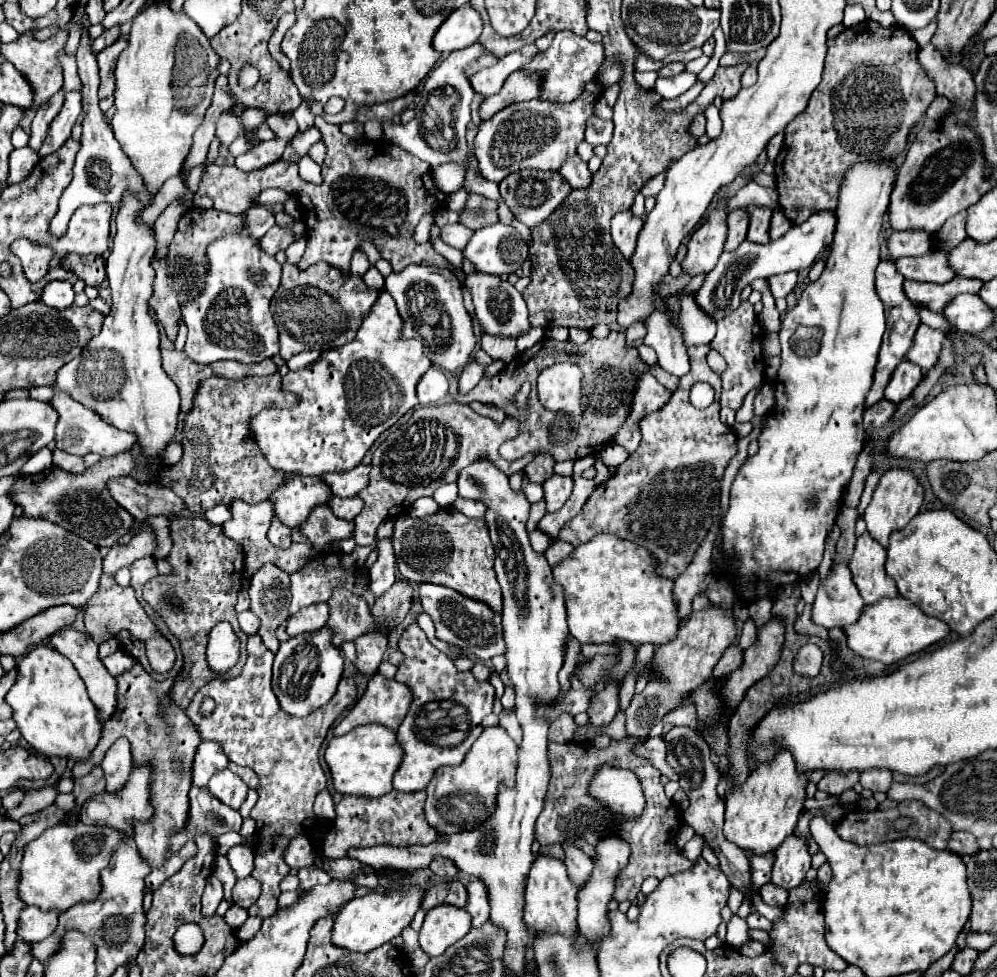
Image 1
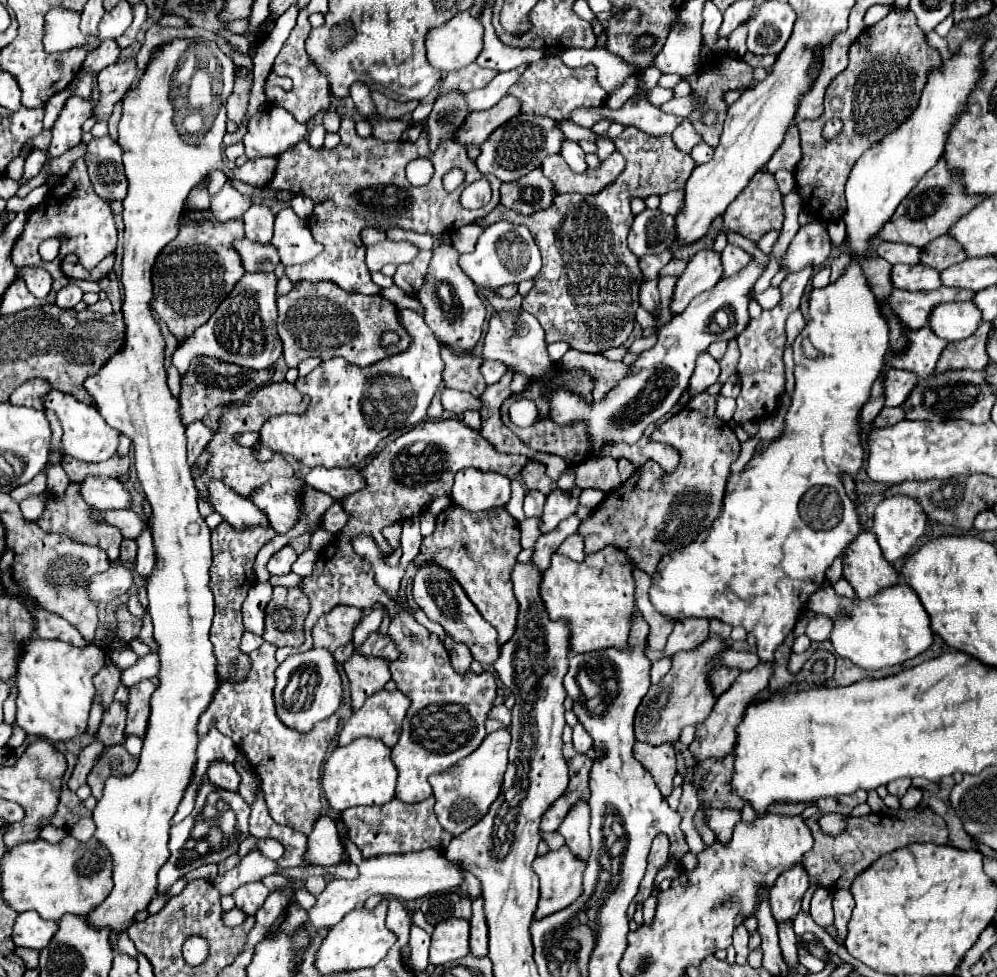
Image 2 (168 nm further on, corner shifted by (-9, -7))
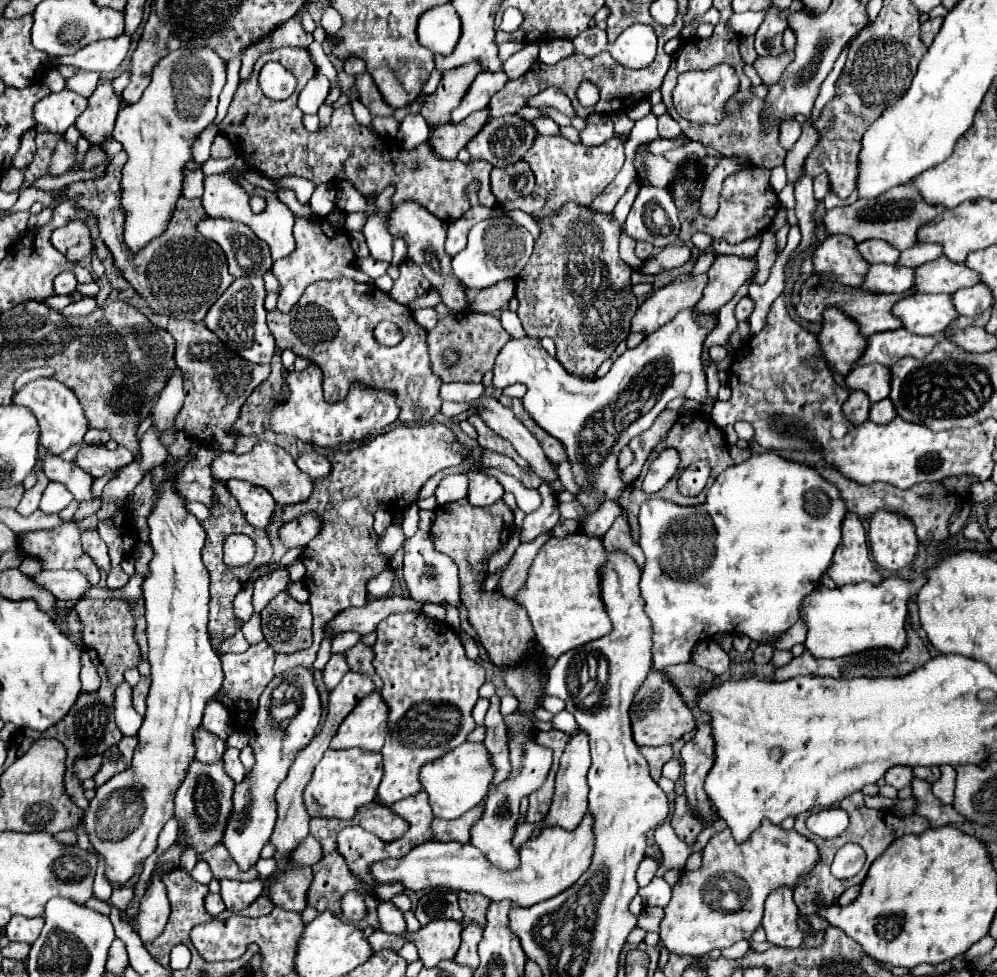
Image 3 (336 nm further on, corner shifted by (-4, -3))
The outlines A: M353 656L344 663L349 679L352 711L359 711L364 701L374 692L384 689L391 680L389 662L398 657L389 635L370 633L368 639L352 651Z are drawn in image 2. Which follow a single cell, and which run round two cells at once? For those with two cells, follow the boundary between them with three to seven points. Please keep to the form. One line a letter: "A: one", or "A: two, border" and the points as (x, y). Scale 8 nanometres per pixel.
A: two, border (353, 651), (367, 657), (379, 657), (388, 662)

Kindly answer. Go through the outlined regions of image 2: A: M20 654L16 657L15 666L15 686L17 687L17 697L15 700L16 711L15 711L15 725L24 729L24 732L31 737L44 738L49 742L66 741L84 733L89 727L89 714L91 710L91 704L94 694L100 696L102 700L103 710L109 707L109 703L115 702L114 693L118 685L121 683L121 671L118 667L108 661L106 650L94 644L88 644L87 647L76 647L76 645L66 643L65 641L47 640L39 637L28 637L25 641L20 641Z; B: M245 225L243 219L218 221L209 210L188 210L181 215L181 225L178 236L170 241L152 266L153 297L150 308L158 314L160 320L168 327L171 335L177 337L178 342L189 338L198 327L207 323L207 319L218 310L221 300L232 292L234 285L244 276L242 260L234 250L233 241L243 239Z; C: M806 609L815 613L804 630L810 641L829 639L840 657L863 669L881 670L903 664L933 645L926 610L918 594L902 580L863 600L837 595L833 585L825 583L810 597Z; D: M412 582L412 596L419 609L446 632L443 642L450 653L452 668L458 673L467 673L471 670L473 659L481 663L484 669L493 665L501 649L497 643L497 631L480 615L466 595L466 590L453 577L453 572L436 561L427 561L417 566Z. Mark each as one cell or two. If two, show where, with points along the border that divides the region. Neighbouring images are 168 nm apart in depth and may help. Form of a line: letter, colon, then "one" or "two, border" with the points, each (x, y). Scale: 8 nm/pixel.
A: two, border (108, 661), (92, 678), (96, 693)
B: one
C: two, border (815, 615), (824, 615), (830, 620), (829, 638)
D: two, border (446, 632), (454, 639), (461, 641), (469, 649), (473, 658)

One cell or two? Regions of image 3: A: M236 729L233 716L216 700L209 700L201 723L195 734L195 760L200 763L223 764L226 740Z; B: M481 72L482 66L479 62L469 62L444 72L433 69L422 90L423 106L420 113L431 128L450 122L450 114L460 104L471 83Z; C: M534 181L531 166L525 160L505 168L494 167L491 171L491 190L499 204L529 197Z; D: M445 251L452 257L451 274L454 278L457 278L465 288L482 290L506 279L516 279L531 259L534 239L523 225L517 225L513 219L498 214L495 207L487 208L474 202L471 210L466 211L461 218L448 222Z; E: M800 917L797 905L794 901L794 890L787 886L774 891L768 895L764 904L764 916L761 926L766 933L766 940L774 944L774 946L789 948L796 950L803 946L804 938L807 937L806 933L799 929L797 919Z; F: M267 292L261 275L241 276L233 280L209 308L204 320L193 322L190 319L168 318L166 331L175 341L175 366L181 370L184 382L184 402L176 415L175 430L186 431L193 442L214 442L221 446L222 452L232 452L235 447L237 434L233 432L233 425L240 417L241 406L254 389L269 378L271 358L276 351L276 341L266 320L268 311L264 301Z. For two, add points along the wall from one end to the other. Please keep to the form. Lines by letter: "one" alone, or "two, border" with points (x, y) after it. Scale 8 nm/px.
A: two, border (201, 728), (216, 734), (225, 741)
B: two, border (443, 72), (436, 89), (422, 97)
C: one
D: two, border (497, 213), (477, 222), (468, 231), (467, 242), (464, 247), (452, 258)
E: one
F: two, border (204, 320), (203, 323), (230, 350), (233, 350), (250, 362), (269, 364)

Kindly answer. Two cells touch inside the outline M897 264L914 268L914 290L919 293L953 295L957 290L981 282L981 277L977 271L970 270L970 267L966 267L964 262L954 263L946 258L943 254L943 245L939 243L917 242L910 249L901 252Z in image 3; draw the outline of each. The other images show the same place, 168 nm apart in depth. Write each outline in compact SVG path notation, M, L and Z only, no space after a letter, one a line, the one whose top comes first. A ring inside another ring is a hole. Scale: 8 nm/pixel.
M917 242L910 249L905 249L901 252L897 264L903 267L917 268L925 263L930 263L931 260L943 255L943 245L939 243L922 243Z
M945 254L914 268L914 290L919 293L953 295L979 282L981 277L977 271L970 270L964 262L954 263Z

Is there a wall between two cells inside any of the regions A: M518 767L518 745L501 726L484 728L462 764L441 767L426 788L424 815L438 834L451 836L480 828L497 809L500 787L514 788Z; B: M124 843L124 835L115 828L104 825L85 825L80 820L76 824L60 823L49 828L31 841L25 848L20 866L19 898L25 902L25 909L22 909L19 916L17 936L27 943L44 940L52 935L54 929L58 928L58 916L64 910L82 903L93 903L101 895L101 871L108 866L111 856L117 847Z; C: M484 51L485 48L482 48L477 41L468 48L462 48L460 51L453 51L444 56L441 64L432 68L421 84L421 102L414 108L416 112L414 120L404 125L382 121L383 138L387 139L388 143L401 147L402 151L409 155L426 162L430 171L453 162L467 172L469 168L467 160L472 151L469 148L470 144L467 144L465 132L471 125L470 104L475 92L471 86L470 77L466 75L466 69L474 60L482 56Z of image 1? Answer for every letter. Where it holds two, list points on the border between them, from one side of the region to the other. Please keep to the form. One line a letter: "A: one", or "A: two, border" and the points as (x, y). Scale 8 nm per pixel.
A: one
B: two, border (26, 905), (36, 905), (44, 910), (53, 909), (60, 912)
C: one

